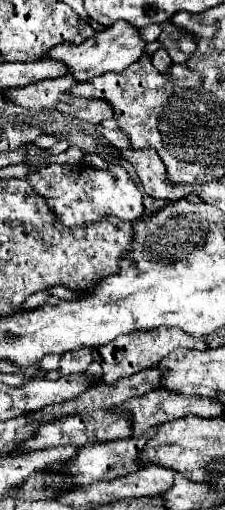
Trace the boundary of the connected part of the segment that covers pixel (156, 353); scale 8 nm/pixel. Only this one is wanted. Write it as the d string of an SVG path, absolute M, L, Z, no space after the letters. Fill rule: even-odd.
M166 327L152 329L150 333L128 333L126 337L114 339L110 345L102 345L102 349L94 349L92 351L94 361L90 363L85 373L91 375L88 377L93 380L98 380L102 374L102 381L104 383L114 383L114 381L118 381L122 377L130 377L130 375L134 375L138 371L154 367L156 361L162 361L162 357L166 357L176 347L206 349L208 345L204 343L202 337L190 337L186 333L178 333L178 329L166 329Z

